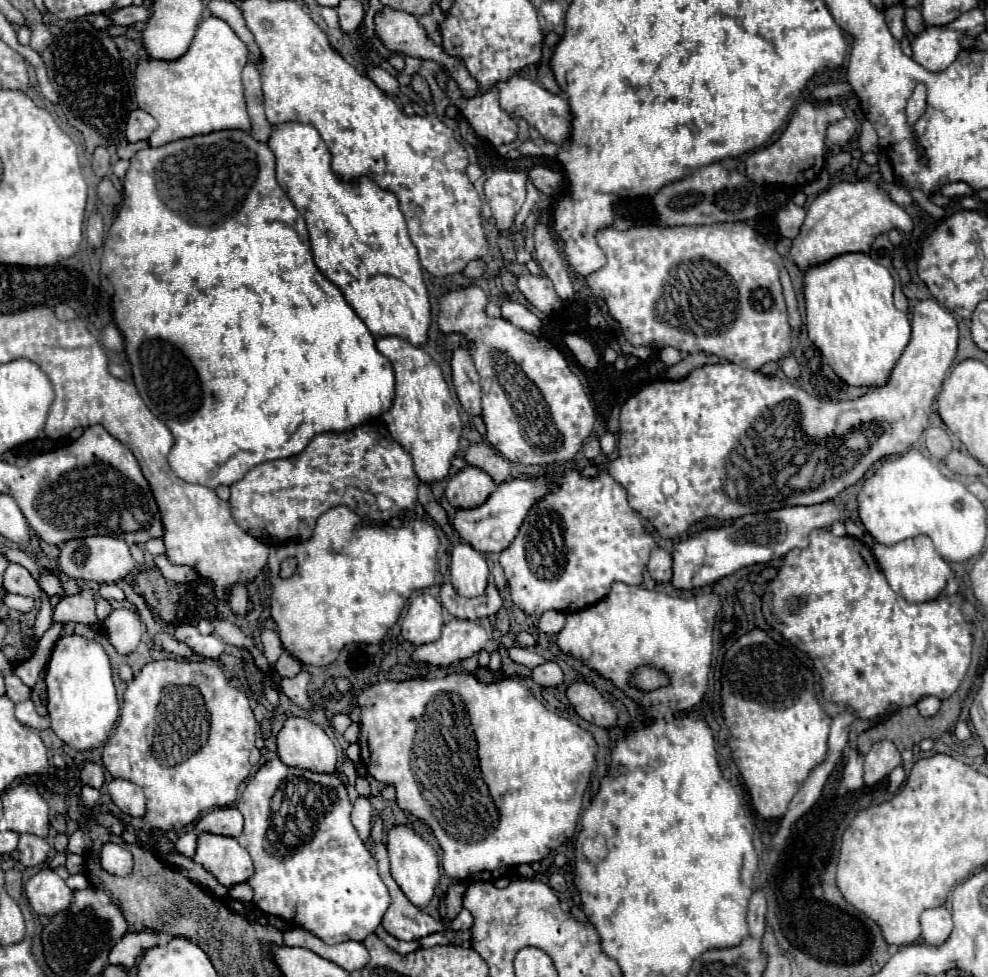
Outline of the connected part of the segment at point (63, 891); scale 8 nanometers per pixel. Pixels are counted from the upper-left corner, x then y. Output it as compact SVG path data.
M43 869L35 873L27 881L25 893L33 911L37 915L47 915L47 917L65 911L73 901L73 889L69 889L53 869Z

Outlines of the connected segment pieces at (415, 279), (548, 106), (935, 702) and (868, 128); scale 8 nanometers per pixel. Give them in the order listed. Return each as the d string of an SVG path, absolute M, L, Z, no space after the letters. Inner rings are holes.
M275 125L267 145L277 159L281 189L307 221L319 271L341 289L375 339L395 335L415 347L425 345L431 305L417 249L409 239L397 197L367 177L353 183L339 181L331 171L331 153L313 125Z
M515 75L507 81L499 81L497 89L499 89L501 109L505 109L507 113L511 113L517 119L525 119L531 127L535 127L541 133L543 139L553 141L555 145L567 143L569 131L571 131L571 113L569 113L567 95L551 93L551 91L543 89L539 83L523 77L523 75Z
M923 697L919 703L917 703L917 709L923 717L933 717L937 711L939 711L939 705L941 701L937 697Z
M865 121L861 125L861 135L859 135L859 147L863 153L867 151L879 151L879 145L877 145L877 133L873 129L873 125L869 121Z

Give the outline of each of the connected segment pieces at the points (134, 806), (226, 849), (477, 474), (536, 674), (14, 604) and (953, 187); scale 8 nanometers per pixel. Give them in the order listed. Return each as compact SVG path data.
M113 779L109 783L109 793L113 803L127 815L143 817L145 813L145 795L143 789L127 779Z
M213 833L199 835L193 861L213 873L225 887L245 883L255 873L249 853L237 843L237 839Z
M465 467L449 479L445 497L455 509L473 509L483 505L493 491L495 483L485 471L477 467Z
M547 661L533 669L533 681L543 687L557 687L565 681L565 675L555 661Z
M7 595L7 597L3 597L3 603L5 603L9 609L15 609L15 611L19 611L19 613L29 613L29 611L33 611L33 607L35 607L35 599L23 597L23 595Z
M949 183L941 189L943 195L949 195L953 199L959 199L959 197L969 197L969 185L967 183Z

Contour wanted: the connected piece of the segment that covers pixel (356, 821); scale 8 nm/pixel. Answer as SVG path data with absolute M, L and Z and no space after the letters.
M357 797L353 803L353 815L351 821L355 829L359 831L361 839L369 839L369 829L371 829L371 801L369 797Z

